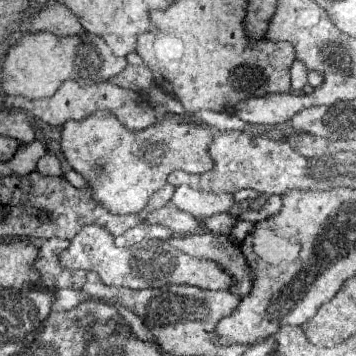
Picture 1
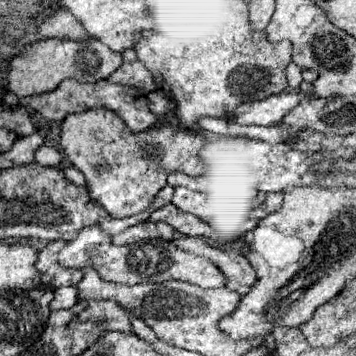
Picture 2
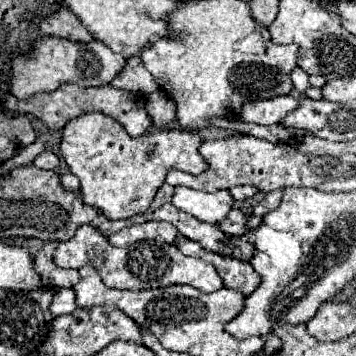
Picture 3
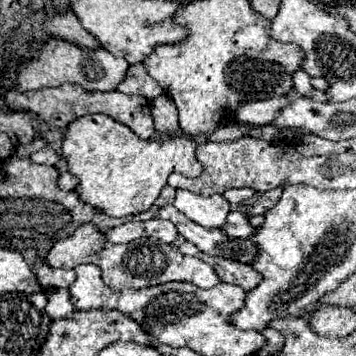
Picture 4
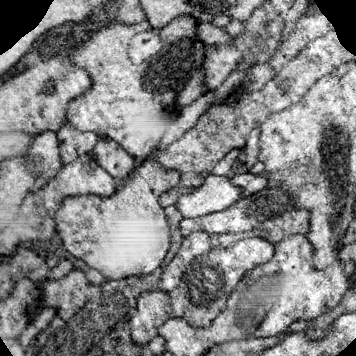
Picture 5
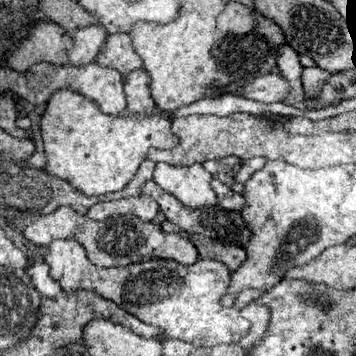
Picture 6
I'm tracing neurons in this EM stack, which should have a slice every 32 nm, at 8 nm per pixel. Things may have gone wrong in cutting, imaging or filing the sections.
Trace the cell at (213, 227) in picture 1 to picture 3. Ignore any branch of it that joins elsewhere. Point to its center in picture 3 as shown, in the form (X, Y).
(234, 224)

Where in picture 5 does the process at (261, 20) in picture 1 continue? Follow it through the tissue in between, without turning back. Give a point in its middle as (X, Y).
(130, 12)

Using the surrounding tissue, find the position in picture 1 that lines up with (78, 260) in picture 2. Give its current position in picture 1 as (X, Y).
(77, 261)

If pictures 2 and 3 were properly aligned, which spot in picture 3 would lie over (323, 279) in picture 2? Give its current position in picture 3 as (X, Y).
(325, 277)

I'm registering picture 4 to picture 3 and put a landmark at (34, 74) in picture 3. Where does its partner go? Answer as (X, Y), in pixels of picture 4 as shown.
(35, 70)

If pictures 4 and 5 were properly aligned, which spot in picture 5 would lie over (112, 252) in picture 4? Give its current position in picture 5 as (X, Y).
(177, 298)

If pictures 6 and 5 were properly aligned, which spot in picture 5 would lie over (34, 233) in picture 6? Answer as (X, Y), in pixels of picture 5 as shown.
(139, 336)

